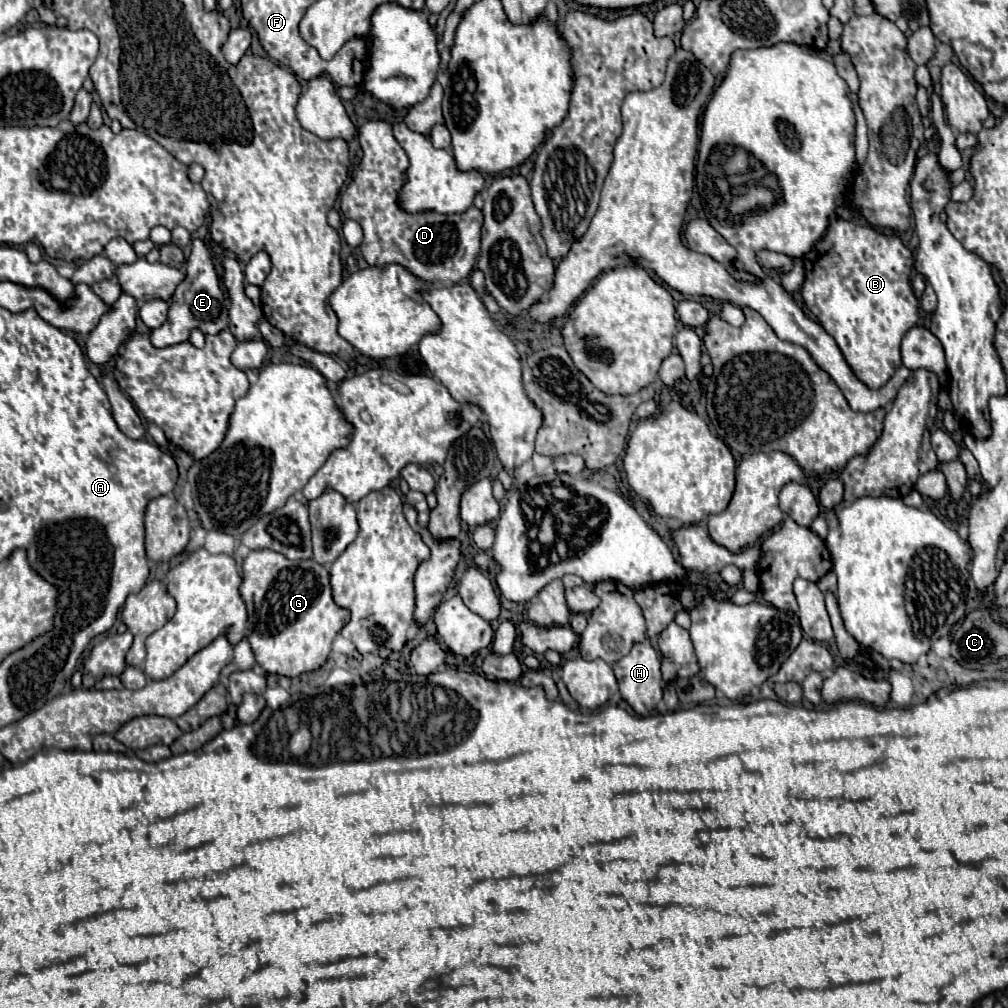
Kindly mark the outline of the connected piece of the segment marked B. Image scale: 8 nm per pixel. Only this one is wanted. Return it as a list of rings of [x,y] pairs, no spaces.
[[[834,214],[824,238],[802,260],[806,268],[806,278],[802,284],[806,308],[836,340],[856,378],[872,390],[882,388],[902,366],[902,336],[918,322],[918,300],[910,286],[910,274],[914,266],[910,250],[896,236],[884,236],[870,226],[858,226]]]

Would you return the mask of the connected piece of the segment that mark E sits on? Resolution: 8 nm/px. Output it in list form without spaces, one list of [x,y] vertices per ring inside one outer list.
[[[200,238],[192,240],[192,252],[190,252],[190,258],[186,260],[184,268],[186,268],[186,278],[178,284],[174,296],[170,298],[168,320],[160,328],[152,330],[152,334],[150,334],[152,344],[156,348],[186,342],[194,328],[198,328],[202,334],[218,334],[228,328],[230,302],[220,286],[220,278],[216,274],[214,262],[210,258],[210,252],[208,252],[208,246],[204,240],[200,240]]]

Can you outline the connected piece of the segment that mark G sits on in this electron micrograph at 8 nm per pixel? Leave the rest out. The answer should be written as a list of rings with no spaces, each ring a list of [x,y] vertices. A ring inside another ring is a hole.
[[[252,550],[244,558],[242,578],[244,582],[240,586],[240,594],[248,608],[248,642],[256,654],[260,668],[266,674],[280,674],[288,678],[318,670],[326,662],[336,634],[346,626],[350,618],[348,610],[338,608],[332,600],[328,570],[314,560],[288,560],[272,550]]]

